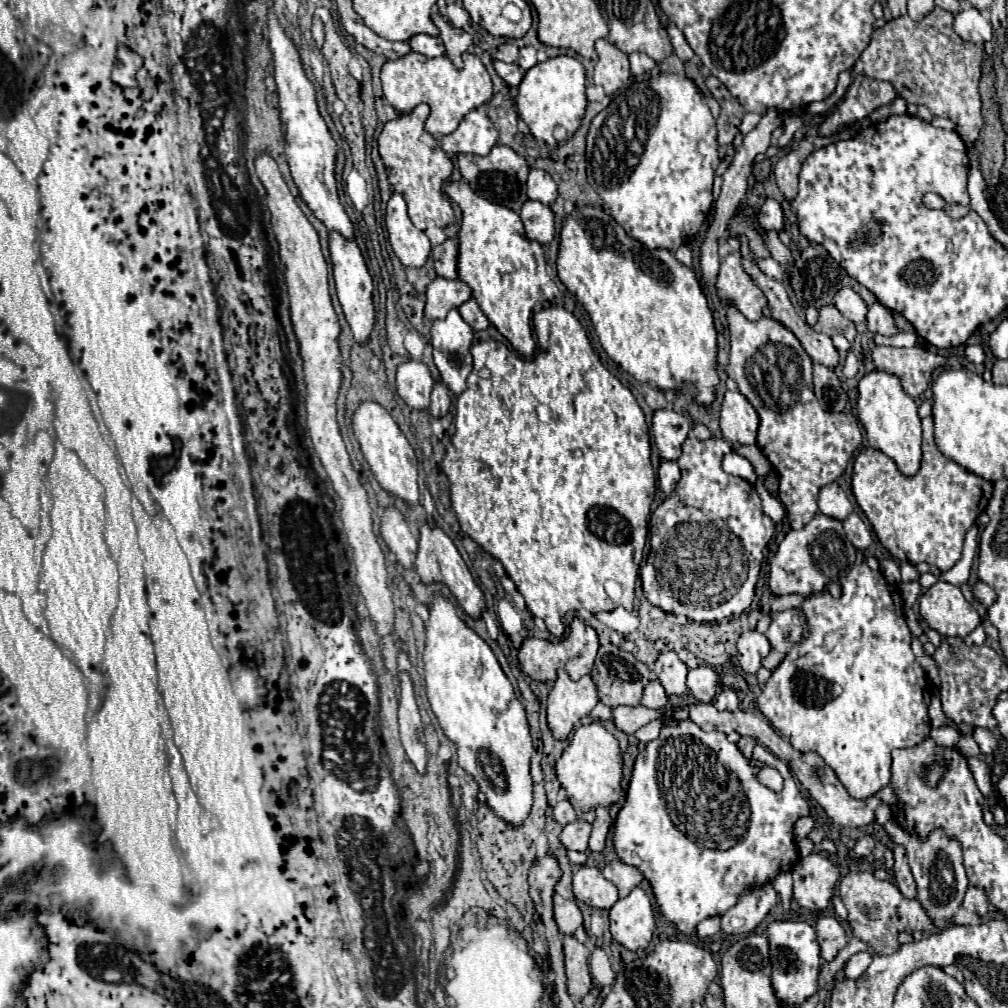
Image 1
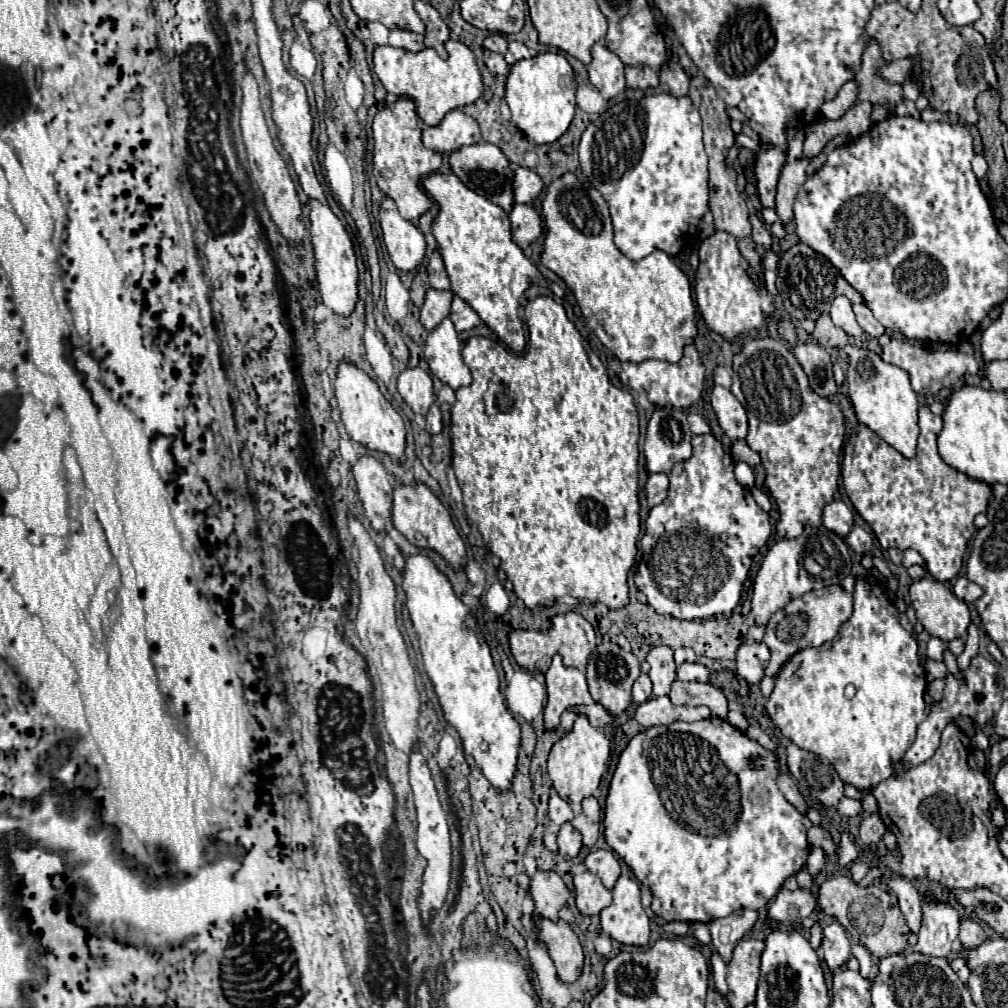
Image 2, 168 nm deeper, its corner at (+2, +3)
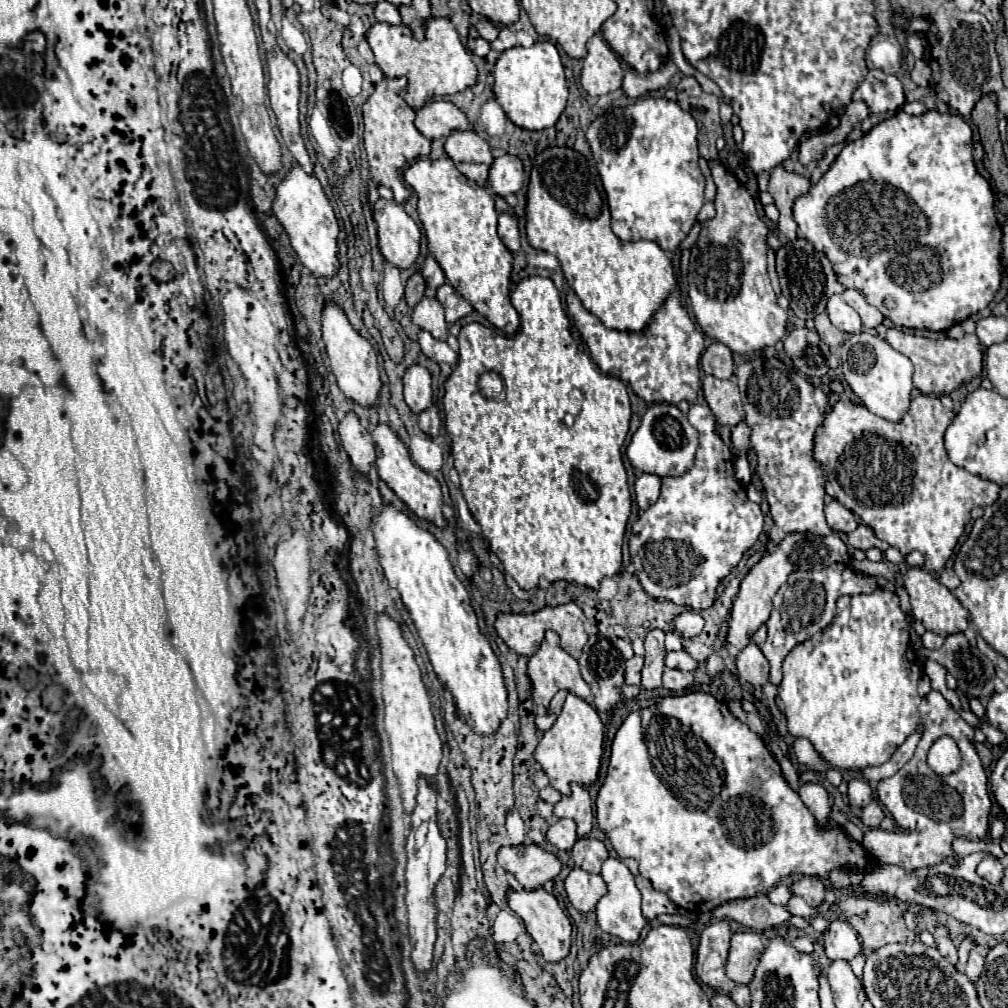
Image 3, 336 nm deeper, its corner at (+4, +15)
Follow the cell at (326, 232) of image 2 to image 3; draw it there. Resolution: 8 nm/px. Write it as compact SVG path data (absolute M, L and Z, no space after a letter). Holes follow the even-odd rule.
M298 163L286 173L282 183L276 187L272 211L276 219L282 223L290 237L290 245L294 247L298 259L314 273L322 277L332 277L338 271L336 257L336 237L338 237L338 221L328 203L328 197L314 173L306 173Z

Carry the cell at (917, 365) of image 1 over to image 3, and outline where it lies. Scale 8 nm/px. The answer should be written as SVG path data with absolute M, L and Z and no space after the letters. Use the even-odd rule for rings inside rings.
M888 329L886 341L914 363L914 387L926 395L950 395L954 389L962 387L982 373L982 349L974 333L964 335L960 341L954 341L950 337L934 341L904 333L900 329Z

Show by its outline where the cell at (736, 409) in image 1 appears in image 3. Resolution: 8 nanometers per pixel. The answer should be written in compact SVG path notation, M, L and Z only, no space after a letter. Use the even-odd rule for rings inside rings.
M706 375L702 381L704 399L714 411L720 425L734 427L744 419L744 407L740 401L738 385L734 381L722 381L712 375Z

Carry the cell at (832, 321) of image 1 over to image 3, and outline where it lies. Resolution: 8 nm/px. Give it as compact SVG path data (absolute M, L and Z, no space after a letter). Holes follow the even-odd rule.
M820 313L814 317L814 323L816 323L816 331L820 335L820 339L828 345L828 347L840 347L844 341L846 341L846 335L840 333L828 319L826 313Z

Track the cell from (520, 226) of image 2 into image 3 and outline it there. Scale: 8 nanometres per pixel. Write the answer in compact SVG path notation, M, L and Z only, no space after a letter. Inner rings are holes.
M500 215L498 219L498 235L504 241L506 249L512 253L520 251L520 233L518 233L518 223L514 215Z

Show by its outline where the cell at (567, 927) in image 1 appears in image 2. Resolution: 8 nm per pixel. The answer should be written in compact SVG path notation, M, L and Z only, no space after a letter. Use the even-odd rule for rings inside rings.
M536 871L530 881L530 889L538 913L546 919L558 921L560 909L566 905L570 897L570 891L566 889L562 877L554 871Z

